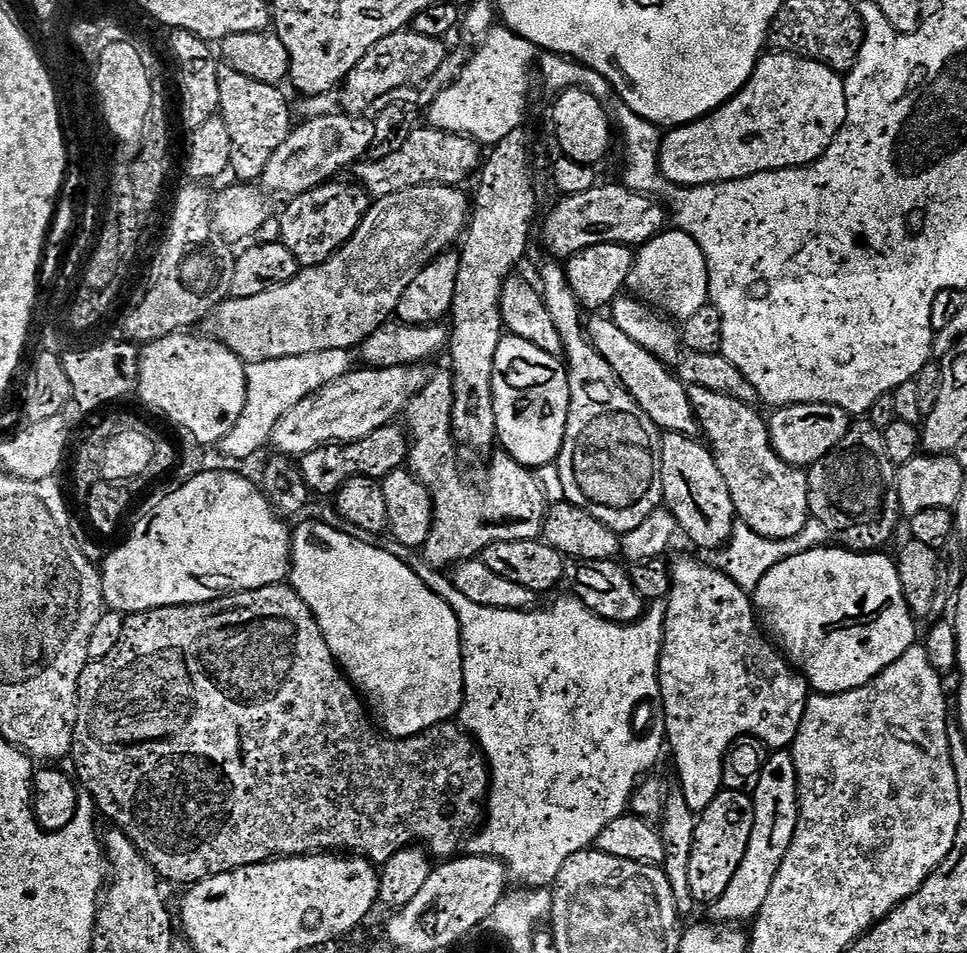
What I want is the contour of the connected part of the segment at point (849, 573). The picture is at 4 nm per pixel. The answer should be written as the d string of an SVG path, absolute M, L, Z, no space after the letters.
M843 546L832 547L811 548L808 552L799 552L782 562L778 562L778 566L771 568L766 574L766 578L762 578L762 582L758 582L758 586L754 589L754 607L758 613L761 625L769 633L771 633L770 631L773 632L771 635L774 637L775 643L782 649L783 655L790 658L791 663L799 669L804 679L808 681L811 691L816 694L849 692L858 686L866 686L879 672L886 670L886 666L890 666L898 658L902 658L902 654L906 654L906 650L917 643L917 621L908 609L908 603L902 594L902 582L898 578L895 559L889 558L887 560L886 557L880 556L884 554L865 554L849 550Z

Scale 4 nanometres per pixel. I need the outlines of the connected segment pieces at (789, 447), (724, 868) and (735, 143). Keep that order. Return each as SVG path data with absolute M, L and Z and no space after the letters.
M790 404L787 408L776 408L767 421L772 449L786 463L805 470L812 467L826 454L830 454L846 438L850 427L850 413L833 404Z
M721 790L706 806L704 812L699 813L694 834L694 850L690 854L690 894L697 905L710 906L726 894L726 886L730 886L730 878L742 866L742 858L746 854L746 846L750 846L750 834L754 830L754 802L747 792L729 792Z
M779 50L769 51L761 56L756 69L751 78L746 82L746 86L733 100L727 100L721 108L696 120L693 124L681 124L673 127L672 132L663 137L660 141L660 172L669 184L677 185L681 188L697 188L703 184L721 184L731 180L741 180L754 174L763 172L777 172L783 168L802 168L813 164L814 161L823 156L824 151L836 140L836 135L844 128L844 123L848 117L848 99L844 89L845 77L832 68L827 68L822 62L811 60L809 56L798 56L795 52L781 52Z

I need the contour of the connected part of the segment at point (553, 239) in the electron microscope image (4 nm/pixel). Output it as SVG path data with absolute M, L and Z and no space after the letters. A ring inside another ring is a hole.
M618 182L597 184L583 194L565 196L558 202L544 224L544 242L560 260L600 244L626 244L636 248L660 235L667 225L668 212L661 201L630 191Z

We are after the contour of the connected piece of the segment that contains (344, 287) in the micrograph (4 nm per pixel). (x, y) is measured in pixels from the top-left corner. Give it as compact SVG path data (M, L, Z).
M423 184L417 188L407 188L404 192L395 192L389 196L381 196L369 207L368 213L364 215L364 221L358 226L358 230L350 238L350 242L346 242L336 251L325 264L319 264L313 268L305 268L290 282L274 286L270 290L266 290L262 294L258 294L254 298L238 298L227 299L223 304L218 305L216 311L212 313L207 321L206 328L212 339L224 344L233 351L234 354L248 364L257 364L263 360L273 360L274 358L286 358L287 356L301 356L302 354L314 354L322 350L349 350L355 349L364 343L370 334L374 334L374 330L378 330L384 324L389 323L390 317L395 313L398 306L398 298L402 298L402 294L406 290L406 286L410 286L410 282L414 282L414 278L418 278L418 274L425 266L438 256L444 255L453 247L452 243L459 241L465 235L466 225L470 220L470 196L468 196L459 187L451 184Z

